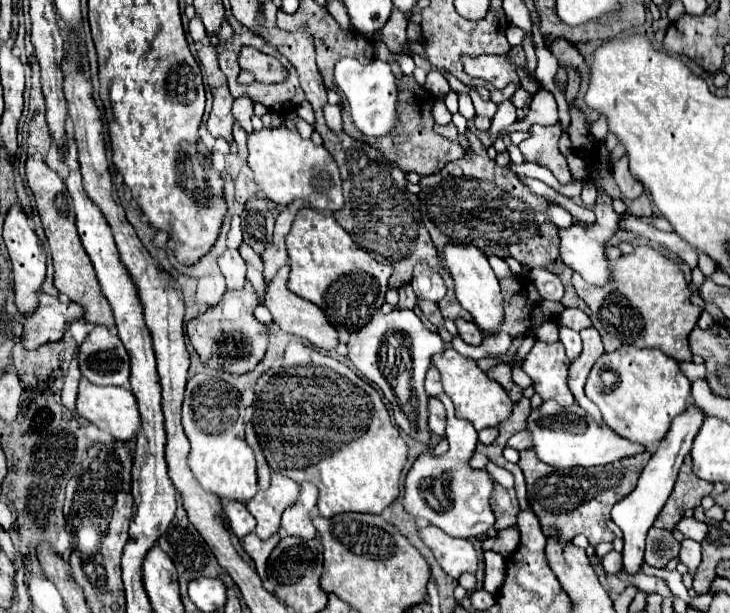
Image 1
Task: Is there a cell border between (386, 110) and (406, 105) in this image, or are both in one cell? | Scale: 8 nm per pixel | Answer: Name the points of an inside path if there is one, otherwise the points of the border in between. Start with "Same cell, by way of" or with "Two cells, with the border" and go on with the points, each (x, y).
Two cells, with the border (345, 102), (350, 107), (351, 116), (356, 127), (366, 137), (386, 136), (397, 125), (396, 101), (398, 96), (397, 86), (399, 84)

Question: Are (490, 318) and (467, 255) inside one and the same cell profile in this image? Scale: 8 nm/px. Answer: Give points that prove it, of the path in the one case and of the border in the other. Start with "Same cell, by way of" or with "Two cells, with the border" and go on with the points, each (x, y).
Same cell, by way of (477, 288)

